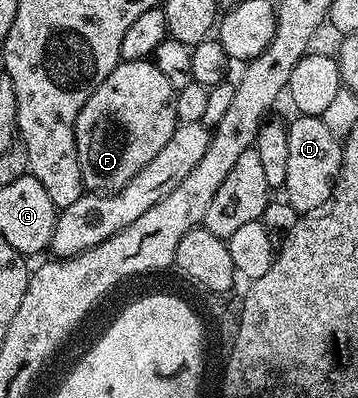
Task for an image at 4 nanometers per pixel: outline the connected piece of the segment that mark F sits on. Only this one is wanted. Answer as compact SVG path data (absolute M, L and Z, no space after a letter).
M152 59L124 61L103 78L75 122L79 170L89 192L104 194L125 188L167 146L178 126L174 95L171 82L167 82Z

